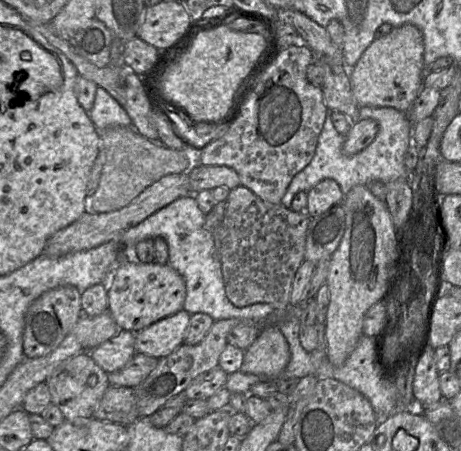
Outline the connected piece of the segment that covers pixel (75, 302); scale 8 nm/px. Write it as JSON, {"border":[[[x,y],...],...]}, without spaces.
{"border":[[[65,285],[44,292],[29,306],[25,315],[23,353],[25,358],[44,357],[53,352],[82,316],[81,290]]]}

